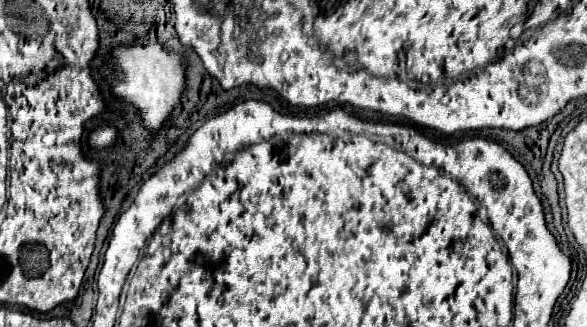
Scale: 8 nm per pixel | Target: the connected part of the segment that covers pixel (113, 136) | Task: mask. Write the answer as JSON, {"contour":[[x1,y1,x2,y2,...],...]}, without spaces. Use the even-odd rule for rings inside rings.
{"contour":[[100,125,96,131,90,133,90,145,96,149,110,147,116,143,116,139,118,139,118,131,110,125]]}

